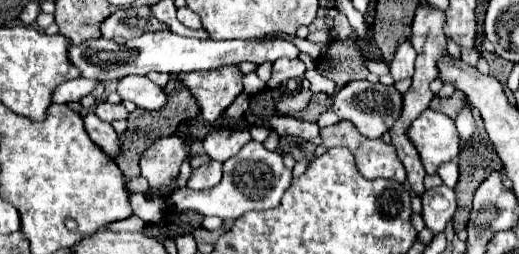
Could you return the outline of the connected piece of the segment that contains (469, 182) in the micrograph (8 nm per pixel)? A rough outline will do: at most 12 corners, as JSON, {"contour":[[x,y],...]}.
{"contour":[[483,120],[461,148],[455,234],[465,230],[475,190],[503,170]]}

